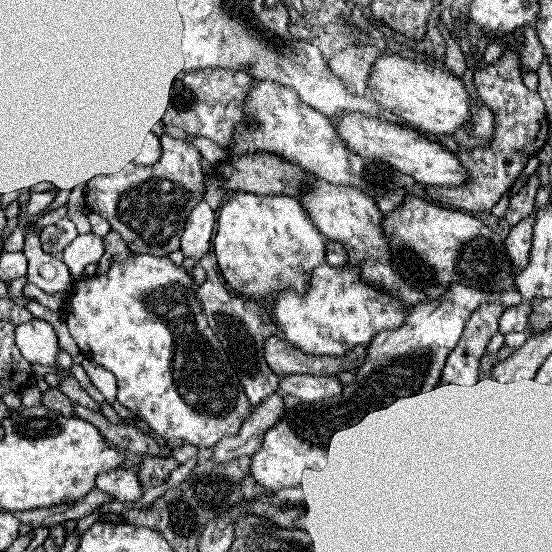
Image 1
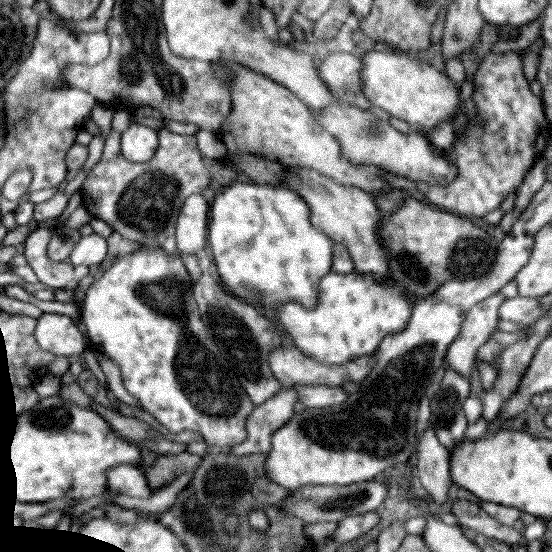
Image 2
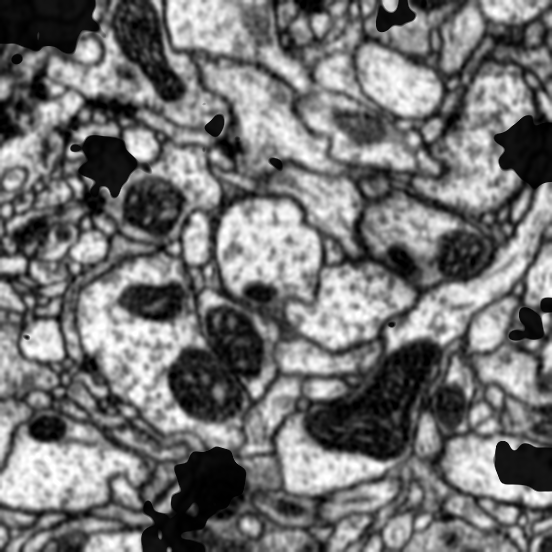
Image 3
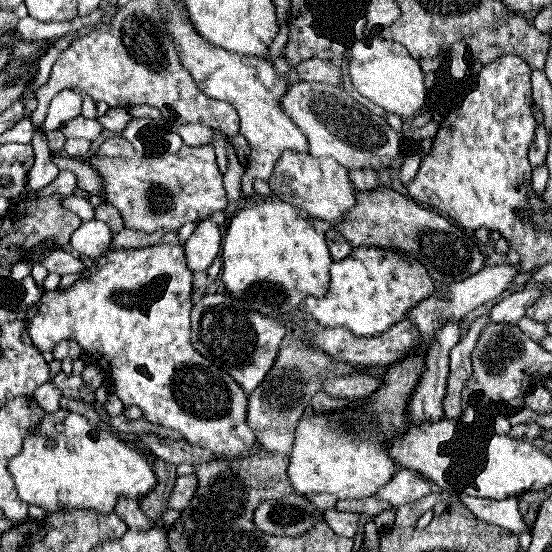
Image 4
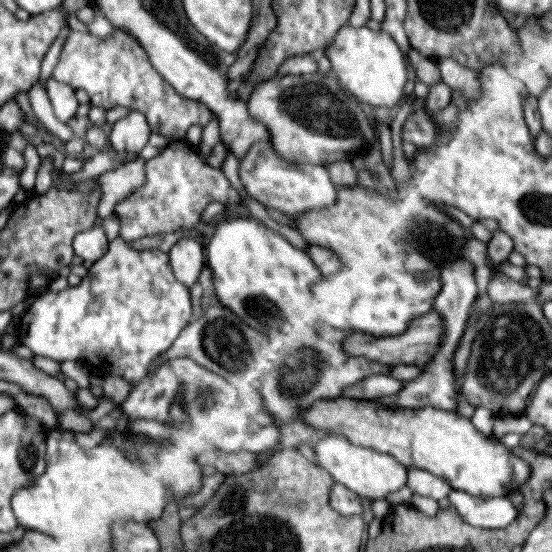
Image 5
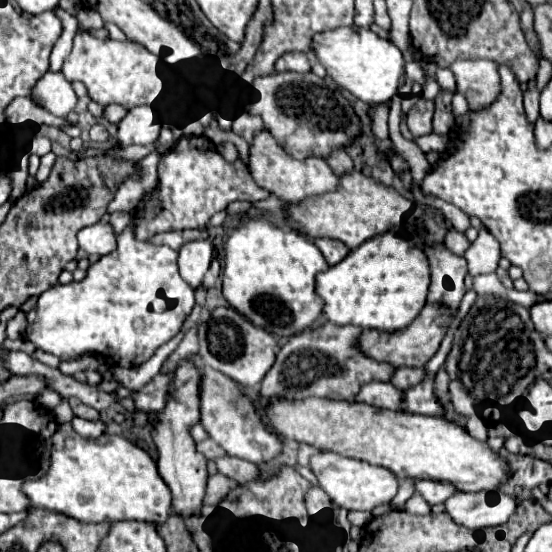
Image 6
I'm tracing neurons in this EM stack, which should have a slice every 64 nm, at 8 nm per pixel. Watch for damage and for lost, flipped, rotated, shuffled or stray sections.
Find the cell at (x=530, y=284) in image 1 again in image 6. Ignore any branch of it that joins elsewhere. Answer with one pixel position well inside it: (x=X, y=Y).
(x=548, y=317)

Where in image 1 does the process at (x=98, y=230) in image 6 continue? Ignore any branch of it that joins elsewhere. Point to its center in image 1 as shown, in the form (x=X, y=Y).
(x=85, y=249)

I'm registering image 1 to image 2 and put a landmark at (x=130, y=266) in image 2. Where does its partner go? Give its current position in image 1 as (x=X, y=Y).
(x=129, y=270)

